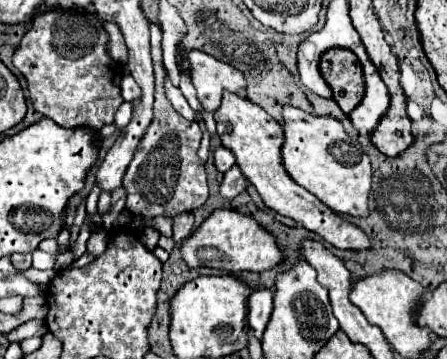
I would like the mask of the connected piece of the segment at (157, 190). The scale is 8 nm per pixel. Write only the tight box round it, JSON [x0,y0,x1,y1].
[123,24,209,220]

